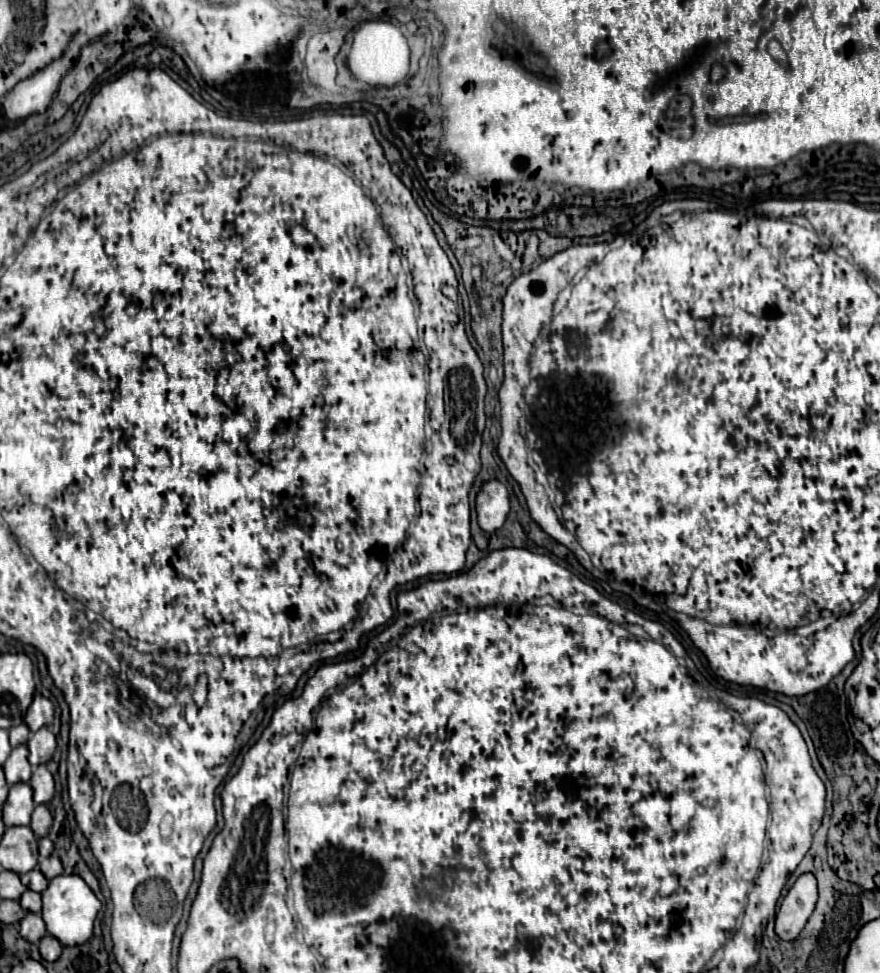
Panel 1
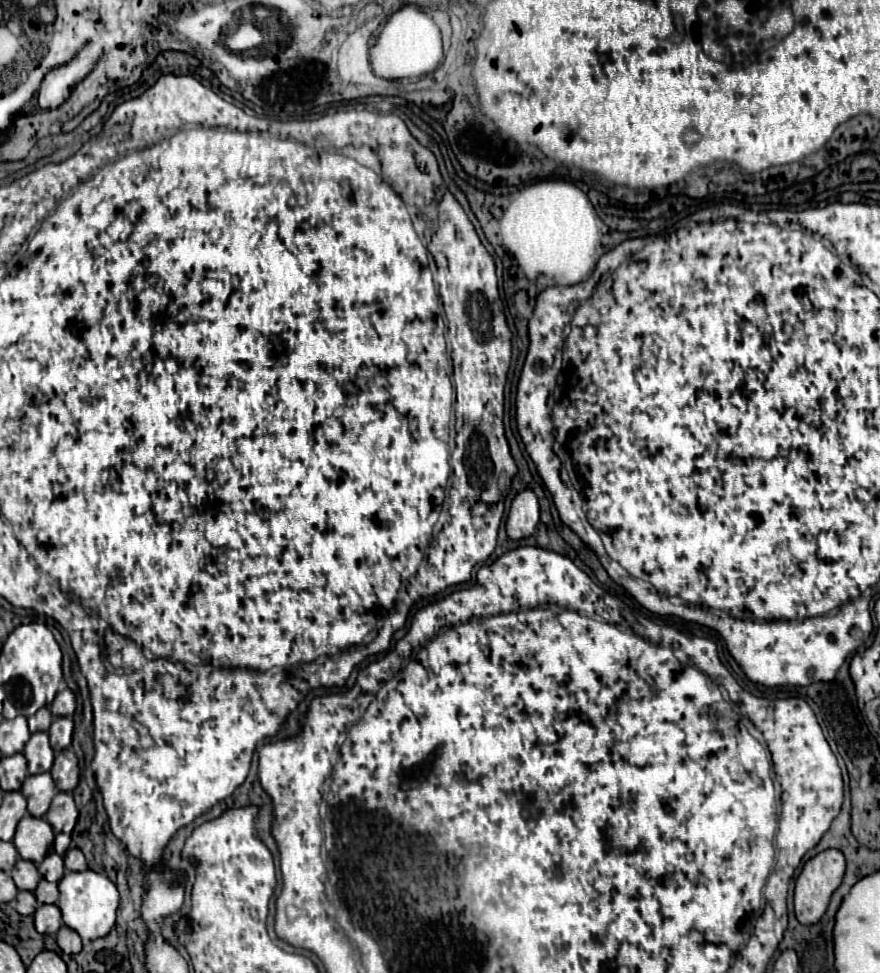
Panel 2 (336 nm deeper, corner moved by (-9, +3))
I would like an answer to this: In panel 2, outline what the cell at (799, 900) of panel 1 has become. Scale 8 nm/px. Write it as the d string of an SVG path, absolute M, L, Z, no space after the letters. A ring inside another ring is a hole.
M827 849L811 857L795 881L795 915L803 925L817 923L845 873L845 857L839 849Z

